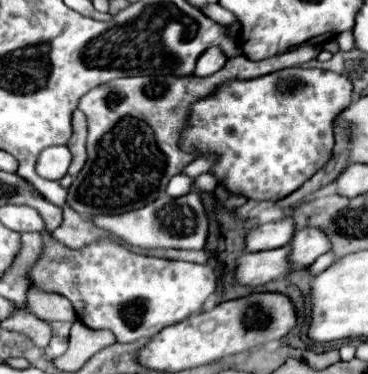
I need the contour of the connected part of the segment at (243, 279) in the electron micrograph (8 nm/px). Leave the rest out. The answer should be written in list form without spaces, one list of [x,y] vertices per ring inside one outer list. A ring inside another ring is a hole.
[[[289,248],[265,250],[255,254],[241,254],[235,262],[235,282],[241,286],[263,286],[269,280],[287,274],[287,252]]]

